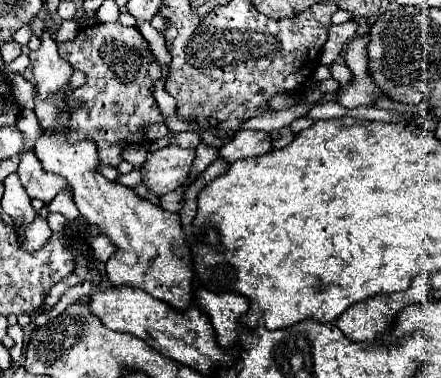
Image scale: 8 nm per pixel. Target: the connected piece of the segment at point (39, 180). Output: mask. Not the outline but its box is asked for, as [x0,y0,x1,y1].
[18,151,68,203]

